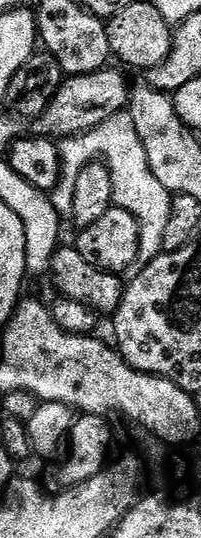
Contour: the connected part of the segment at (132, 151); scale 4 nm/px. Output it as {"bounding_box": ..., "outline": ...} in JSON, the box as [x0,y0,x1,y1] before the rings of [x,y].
{"bounding_box":[53,110,173,267],"outline":[[[126,110],[118,111],[92,131],[62,140],[58,146],[63,176],[59,178],[59,185],[53,192],[53,202],[57,210],[61,213],[70,212],[71,190],[77,181],[80,166],[84,163],[102,161],[107,164],[113,177],[114,206],[133,213],[133,217],[137,217],[139,222],[139,252],[135,258],[136,264],[144,267],[162,255],[163,234],[165,225],[169,225],[173,196],[165,189],[165,185],[161,185],[161,181],[157,181],[157,177],[153,177],[153,169],[149,169],[149,161],[145,157],[145,147],[137,137],[137,129],[133,129],[131,115],[127,114]]]}

